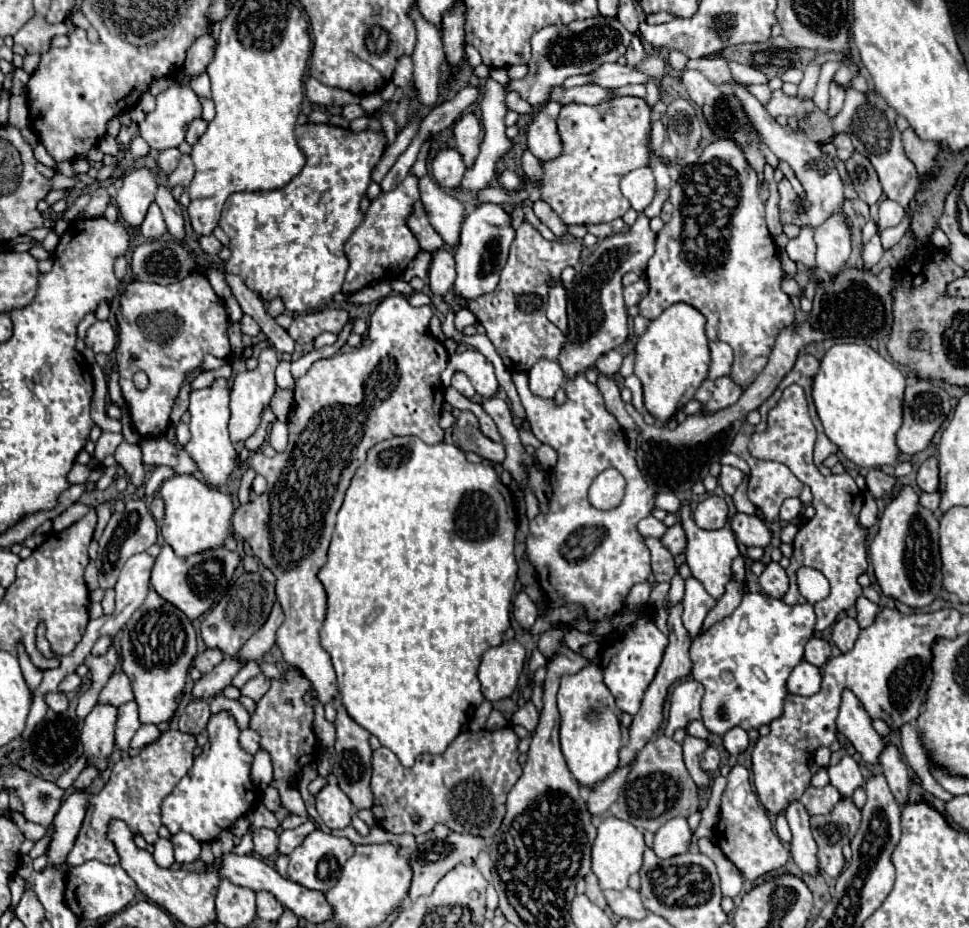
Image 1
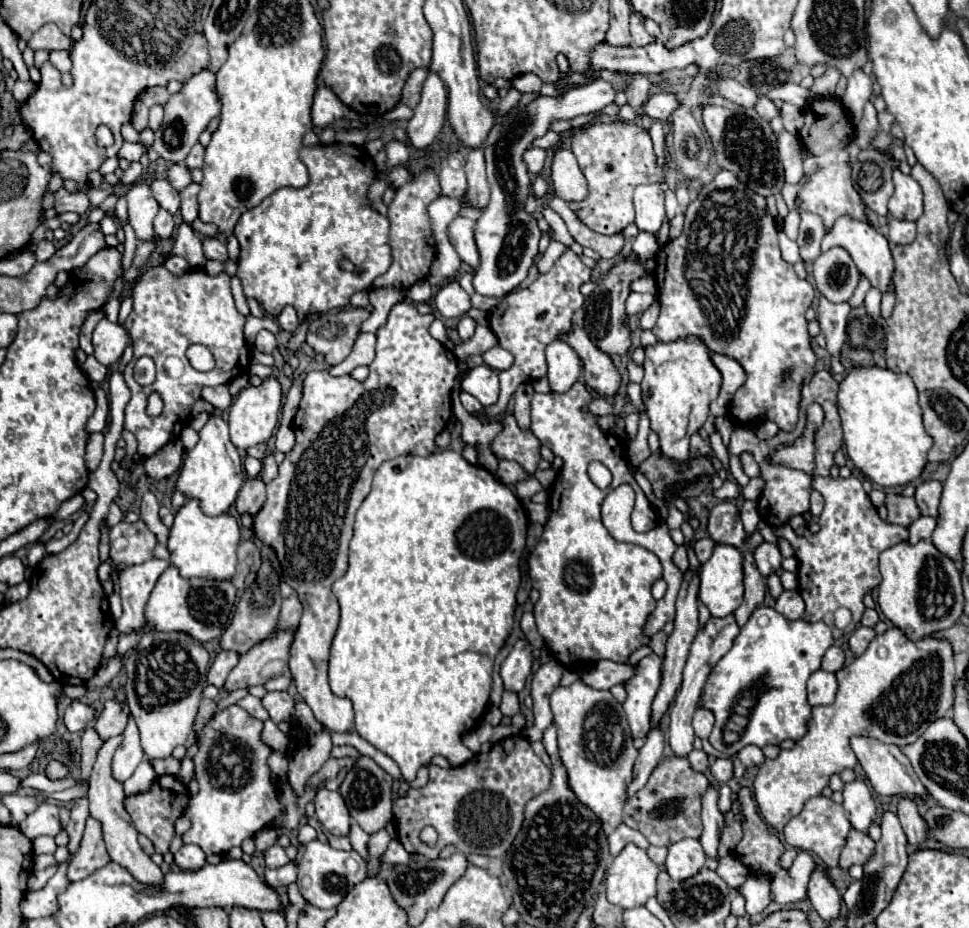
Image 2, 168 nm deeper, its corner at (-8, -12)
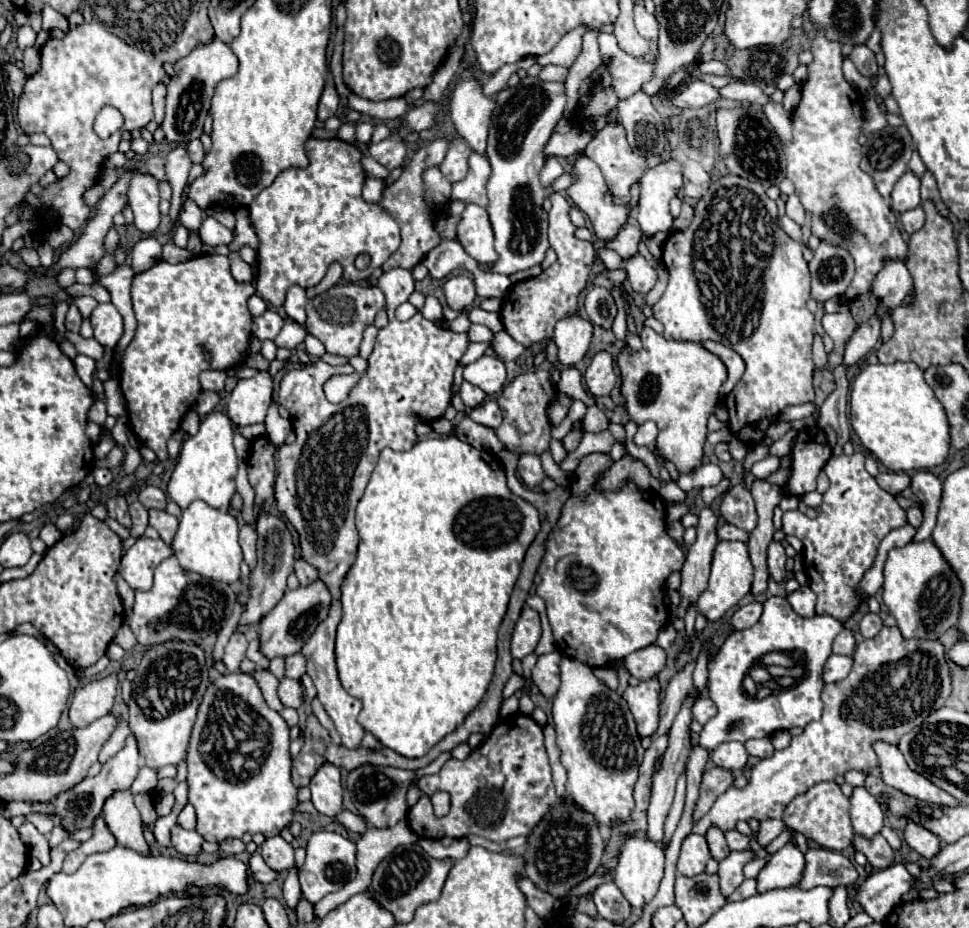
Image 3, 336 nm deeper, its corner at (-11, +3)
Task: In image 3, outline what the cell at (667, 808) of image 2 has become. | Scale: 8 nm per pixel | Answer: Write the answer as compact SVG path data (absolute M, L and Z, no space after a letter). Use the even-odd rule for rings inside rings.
M722 767L708 769L700 783L700 801L694 811L694 821L698 821L704 813L708 813L716 797L722 795L732 783L734 783L734 775L728 769L722 769Z

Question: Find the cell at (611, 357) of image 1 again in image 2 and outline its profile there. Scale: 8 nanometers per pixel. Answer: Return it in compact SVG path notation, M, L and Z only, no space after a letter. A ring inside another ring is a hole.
M573 322L573 328L569 332L563 332L559 340L565 340L581 358L583 370L585 370L585 384L593 390L597 390L601 396L613 396L621 386L621 374L613 360L597 350L593 342L587 338L585 330Z

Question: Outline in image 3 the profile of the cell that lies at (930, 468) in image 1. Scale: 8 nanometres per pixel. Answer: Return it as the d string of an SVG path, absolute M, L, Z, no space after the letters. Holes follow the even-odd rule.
M916 471L910 481L910 489L914 497L920 501L924 511L924 523L912 537L912 541L926 541L932 535L932 529L936 525L936 513L942 497L942 481L932 475L930 471Z

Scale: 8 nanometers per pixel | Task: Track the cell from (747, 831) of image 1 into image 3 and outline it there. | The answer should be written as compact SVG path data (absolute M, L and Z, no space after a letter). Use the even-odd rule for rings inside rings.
M810 847L810 851L806 853L806 871L798 887L802 889L812 889L816 885L846 887L856 879L858 879L858 871L842 853L822 847Z

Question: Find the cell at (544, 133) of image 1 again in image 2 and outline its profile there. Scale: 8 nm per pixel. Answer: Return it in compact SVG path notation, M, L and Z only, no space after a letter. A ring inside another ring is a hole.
M557 148L551 160L551 184L565 202L583 200L587 196L587 180L577 166L577 158L567 148Z

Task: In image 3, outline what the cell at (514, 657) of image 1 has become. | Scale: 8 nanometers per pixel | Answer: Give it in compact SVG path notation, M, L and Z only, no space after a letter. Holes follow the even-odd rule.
M528 605L522 609L520 619L516 621L514 633L512 633L512 657L522 659L524 655L532 653L540 639L540 615L538 611L530 609Z

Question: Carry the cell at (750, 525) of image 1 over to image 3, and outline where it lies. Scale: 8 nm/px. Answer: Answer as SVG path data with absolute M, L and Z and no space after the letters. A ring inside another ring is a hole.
M772 543L768 549L768 567L770 567L770 577L776 583L782 583L786 579L786 553L780 543Z

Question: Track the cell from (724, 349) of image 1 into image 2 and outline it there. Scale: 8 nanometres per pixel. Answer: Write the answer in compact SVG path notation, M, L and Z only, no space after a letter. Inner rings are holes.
M711 354L711 360L713 360L713 364L717 366L717 370L723 376L719 398L711 404L711 416L721 416L721 414L727 414L727 408L729 408L729 404L731 404L733 394L737 392L737 388L743 386L743 382L745 382L745 370L731 356Z

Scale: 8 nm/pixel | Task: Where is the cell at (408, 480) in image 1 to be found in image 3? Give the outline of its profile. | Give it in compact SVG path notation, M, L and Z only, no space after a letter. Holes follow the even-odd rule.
M432 437L418 441L410 451L396 453L384 449L380 461L372 471L368 487L356 507L356 529L360 533L360 547L354 567L348 571L342 583L342 607L344 617L338 625L336 635L336 663L342 687L362 701L362 711L358 723L372 733L384 747L404 755L404 757L422 757L426 755L444 735L452 733L464 717L482 701L486 687L494 673L496 663L496 639L498 627L508 607L510 593L520 575L520 565L528 545L534 541L540 531L538 511L532 503L516 497L506 485L506 473L496 455L474 449L470 443L460 441L458 437Z

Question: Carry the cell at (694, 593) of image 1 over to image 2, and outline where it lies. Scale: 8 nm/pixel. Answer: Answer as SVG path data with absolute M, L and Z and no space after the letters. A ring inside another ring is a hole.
M727 616L727 618L709 618L709 622L697 632L693 644L691 644L691 652L689 652L689 658L687 658L687 664L685 664L685 670L683 670L683 684L681 684L681 690L675 698L675 704L669 712L671 716L671 728L669 728L669 744L671 744L671 750L673 754L677 756L687 756L691 750L693 750L693 742L695 742L695 734L693 734L693 726L691 726L691 718L693 718L693 712L695 708L699 706L699 698L701 698L701 692L703 692L703 684L713 668L713 664L717 664L717 660L731 648L733 644L733 638L737 636L739 632L739 626L735 622L733 616Z

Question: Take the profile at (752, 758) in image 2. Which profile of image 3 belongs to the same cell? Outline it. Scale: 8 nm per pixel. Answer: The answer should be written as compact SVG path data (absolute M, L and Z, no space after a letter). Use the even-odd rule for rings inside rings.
M768 737L764 739L750 739L744 743L746 751L752 755L752 757L758 757L758 759L764 759L764 757L770 757L774 753L774 747L770 743Z

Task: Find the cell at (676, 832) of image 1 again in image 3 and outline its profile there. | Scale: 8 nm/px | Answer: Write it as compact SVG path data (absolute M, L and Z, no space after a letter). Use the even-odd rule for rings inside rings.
M688 835L682 843L680 859L678 859L678 873L684 877L694 877L704 873L706 863L710 859L706 837L702 835Z

